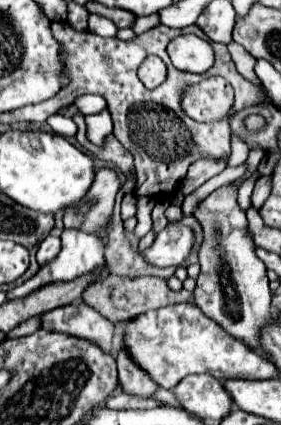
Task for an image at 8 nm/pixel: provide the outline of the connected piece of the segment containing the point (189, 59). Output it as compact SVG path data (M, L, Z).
M197 35L175 37L167 46L167 53L177 69L191 73L205 73L213 65L211 45Z

